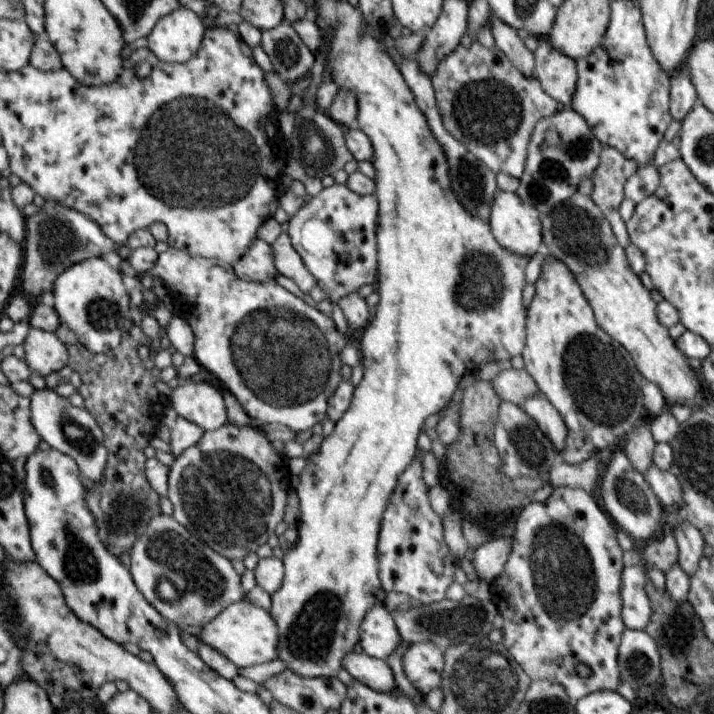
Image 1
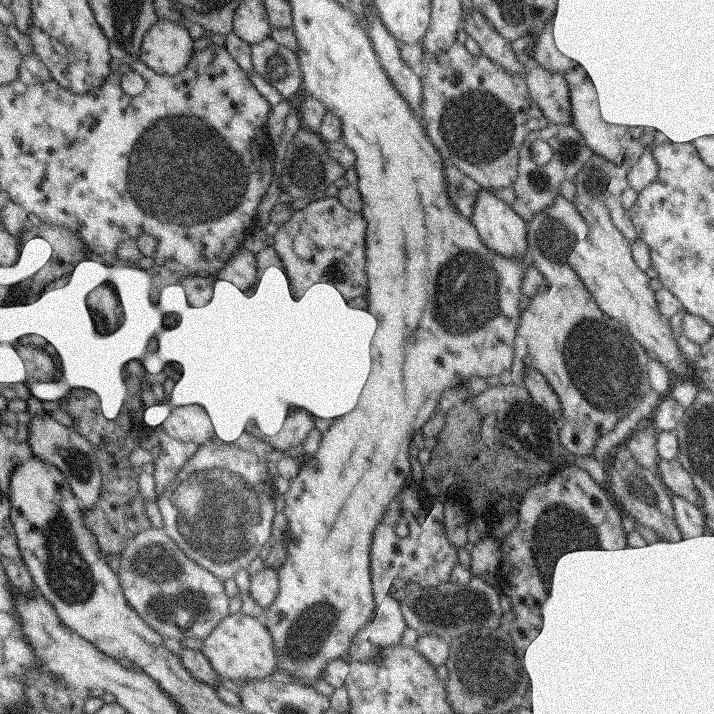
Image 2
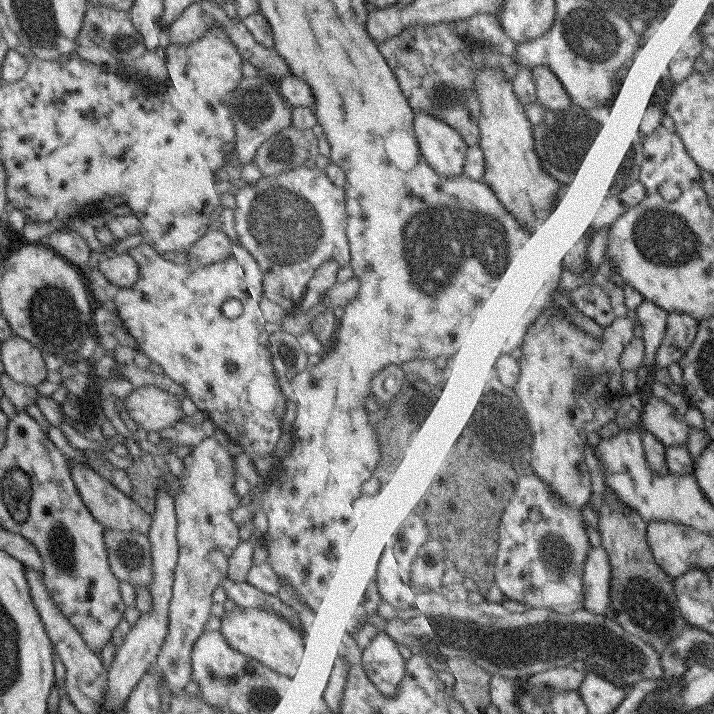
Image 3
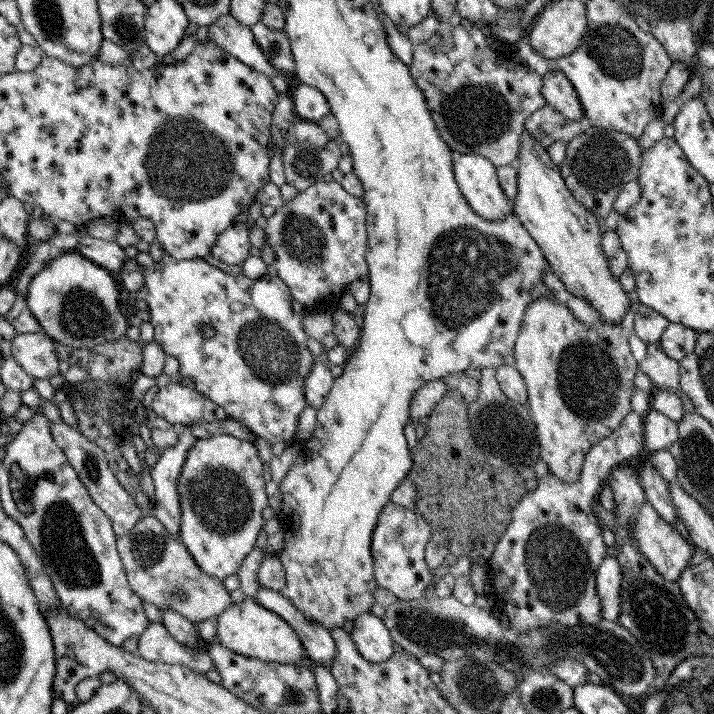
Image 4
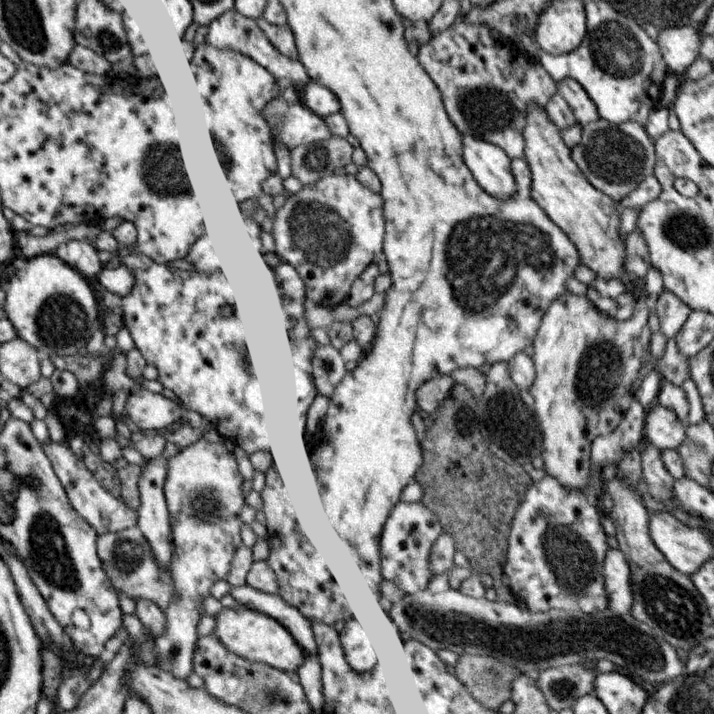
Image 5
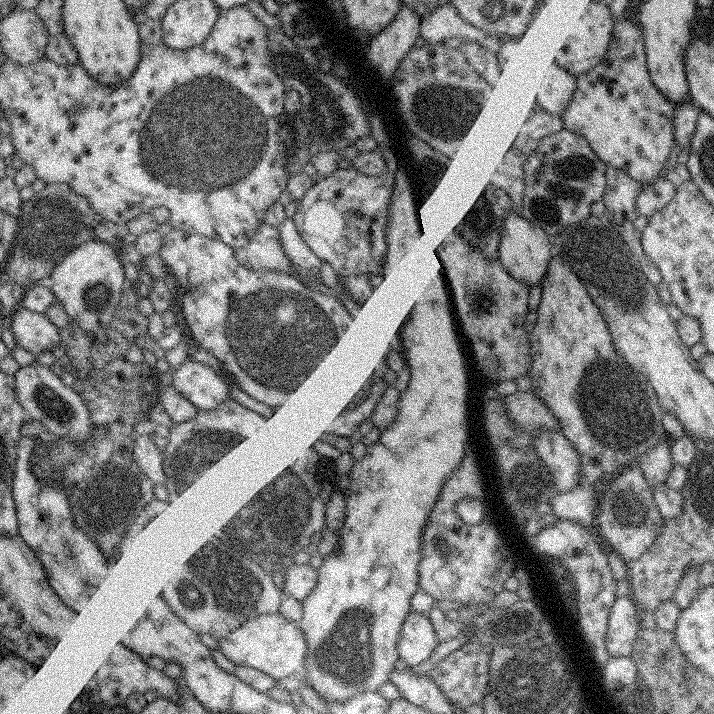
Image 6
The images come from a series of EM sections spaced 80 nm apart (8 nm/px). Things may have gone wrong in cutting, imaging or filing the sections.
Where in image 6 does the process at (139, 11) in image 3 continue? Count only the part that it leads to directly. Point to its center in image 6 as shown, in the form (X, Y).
(188, 24)

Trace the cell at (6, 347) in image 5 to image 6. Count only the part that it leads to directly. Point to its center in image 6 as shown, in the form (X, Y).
(33, 330)

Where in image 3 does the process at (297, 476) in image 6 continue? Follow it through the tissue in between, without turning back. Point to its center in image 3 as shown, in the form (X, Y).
(206, 533)

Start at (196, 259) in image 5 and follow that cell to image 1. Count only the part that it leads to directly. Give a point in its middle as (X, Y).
(258, 266)

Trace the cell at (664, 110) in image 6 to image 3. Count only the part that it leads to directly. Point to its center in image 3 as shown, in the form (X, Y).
(591, 50)

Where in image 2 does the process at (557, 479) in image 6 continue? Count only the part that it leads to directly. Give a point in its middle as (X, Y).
(540, 391)

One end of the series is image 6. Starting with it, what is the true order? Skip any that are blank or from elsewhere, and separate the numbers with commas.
6, 1, 2, 4, 5, 3

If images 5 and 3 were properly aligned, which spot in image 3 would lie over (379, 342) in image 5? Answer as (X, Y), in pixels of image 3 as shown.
(343, 334)

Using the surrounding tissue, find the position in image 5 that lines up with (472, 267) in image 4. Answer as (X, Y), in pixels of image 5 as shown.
(497, 257)

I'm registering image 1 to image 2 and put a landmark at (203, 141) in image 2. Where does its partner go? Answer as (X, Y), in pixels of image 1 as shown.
(210, 127)

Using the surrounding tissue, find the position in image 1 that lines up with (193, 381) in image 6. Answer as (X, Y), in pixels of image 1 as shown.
(201, 400)

